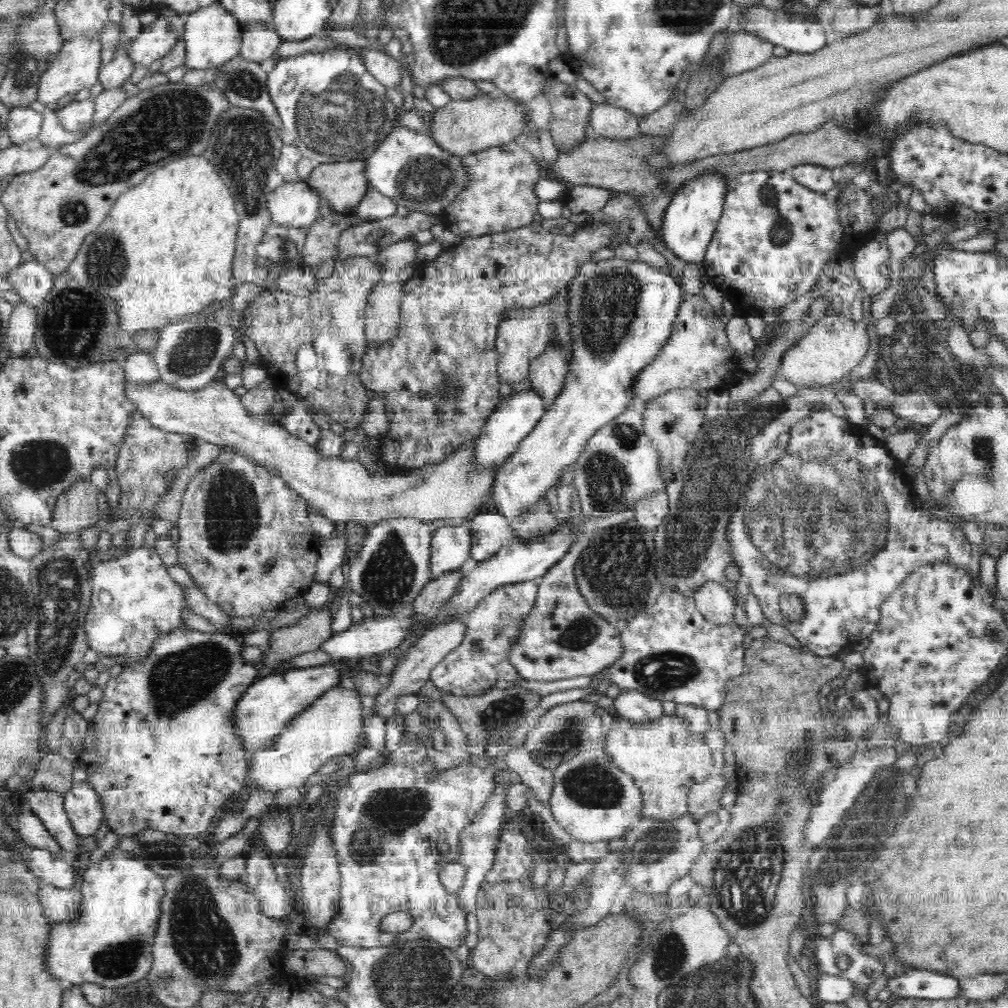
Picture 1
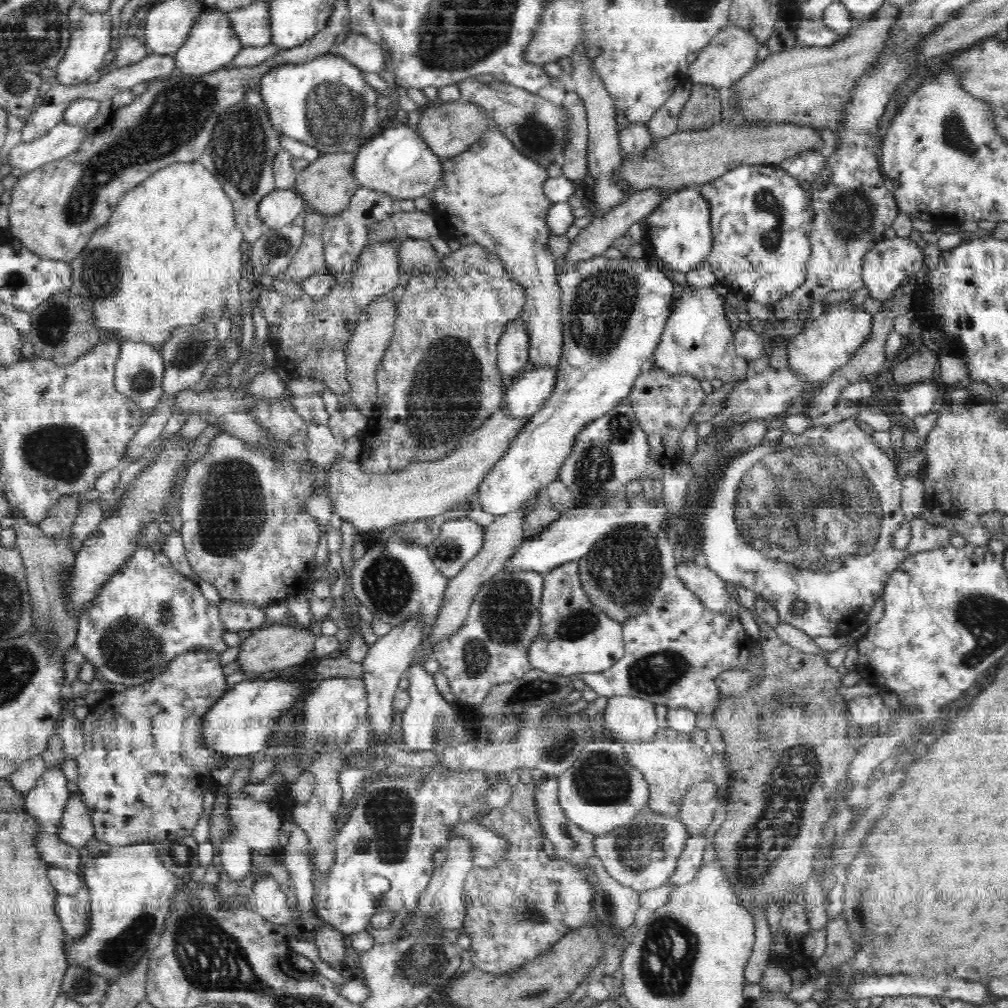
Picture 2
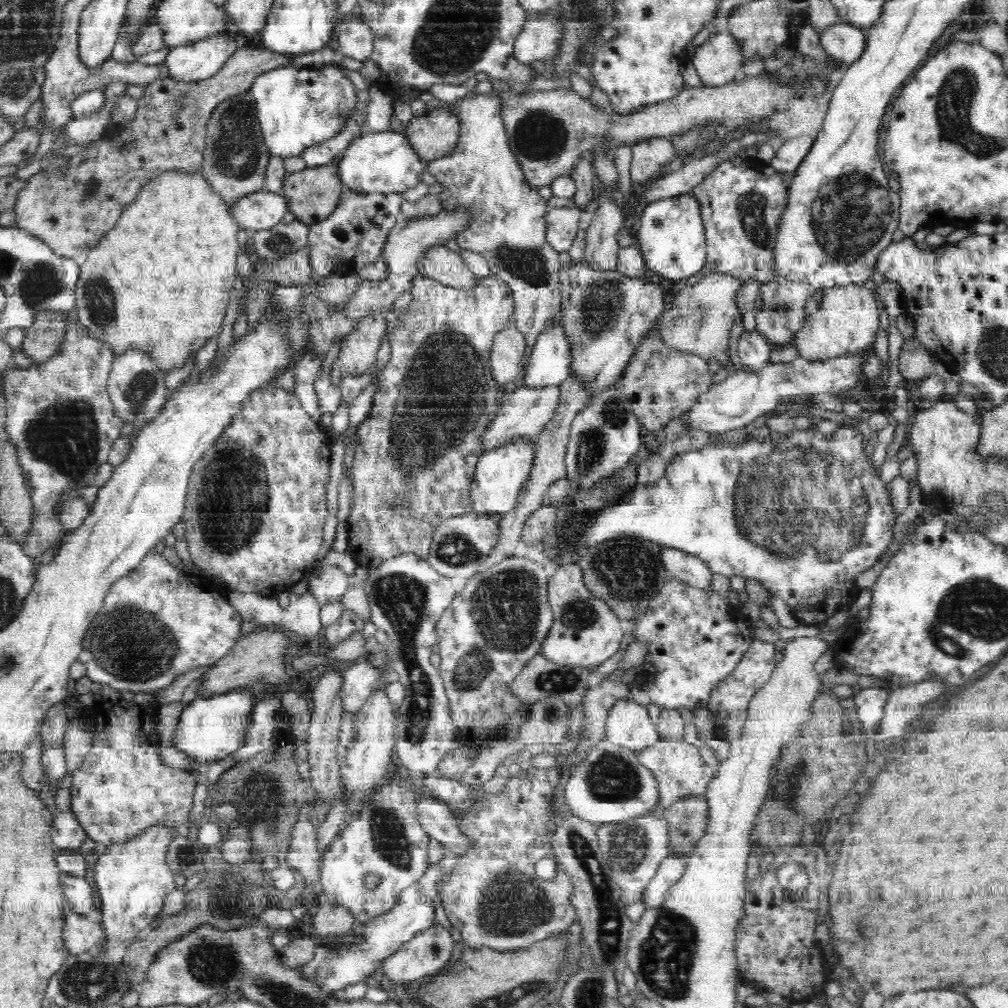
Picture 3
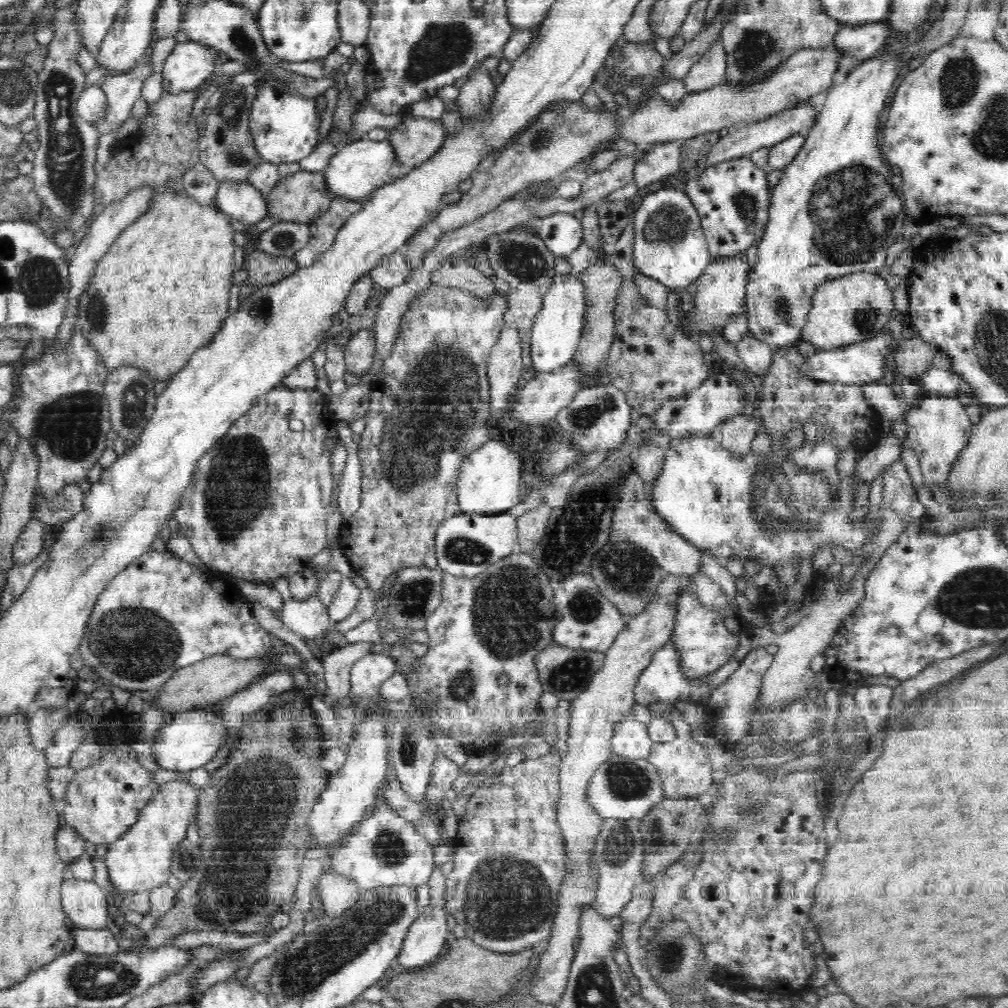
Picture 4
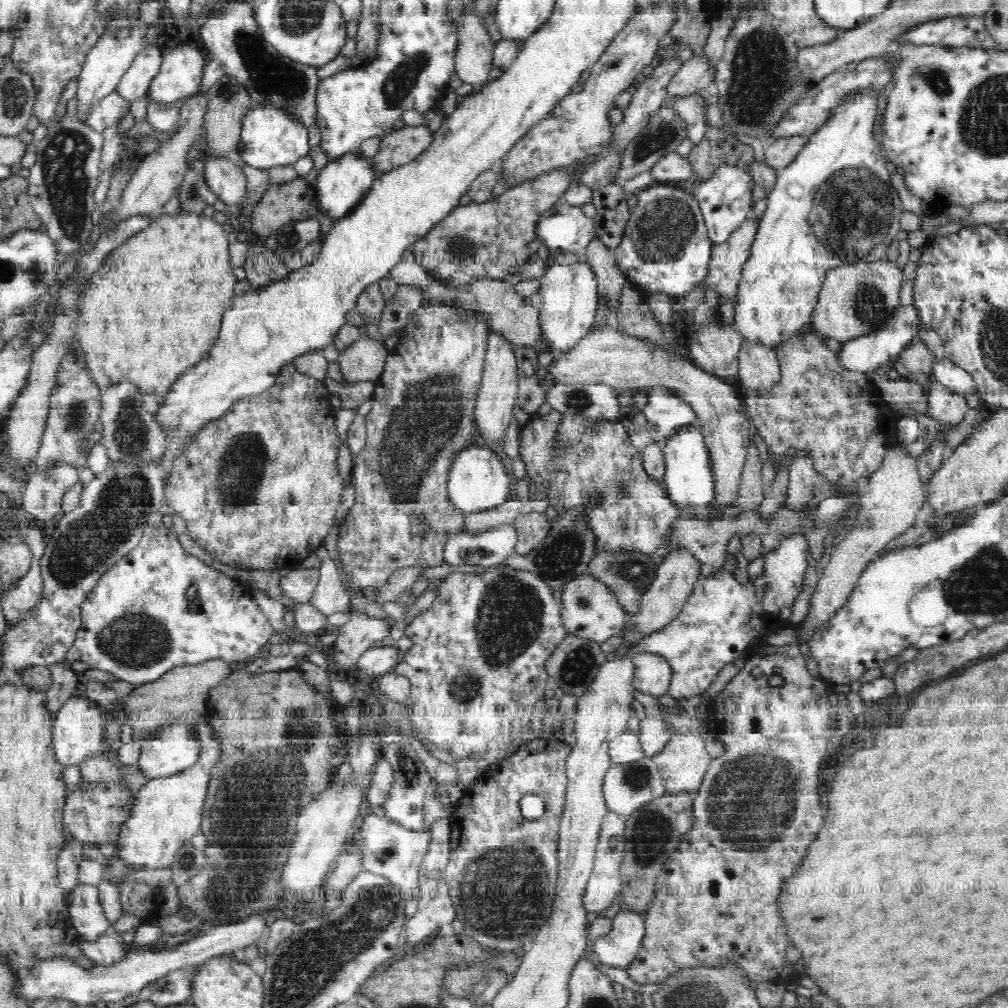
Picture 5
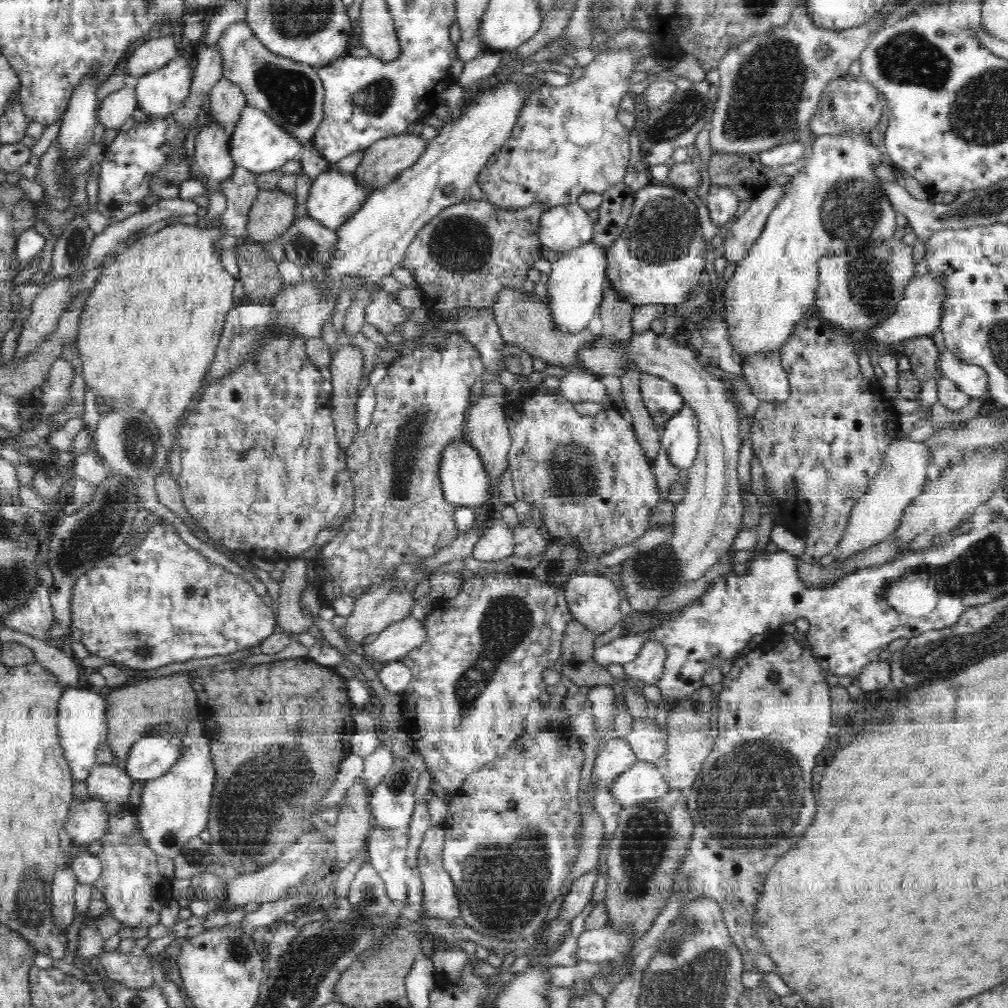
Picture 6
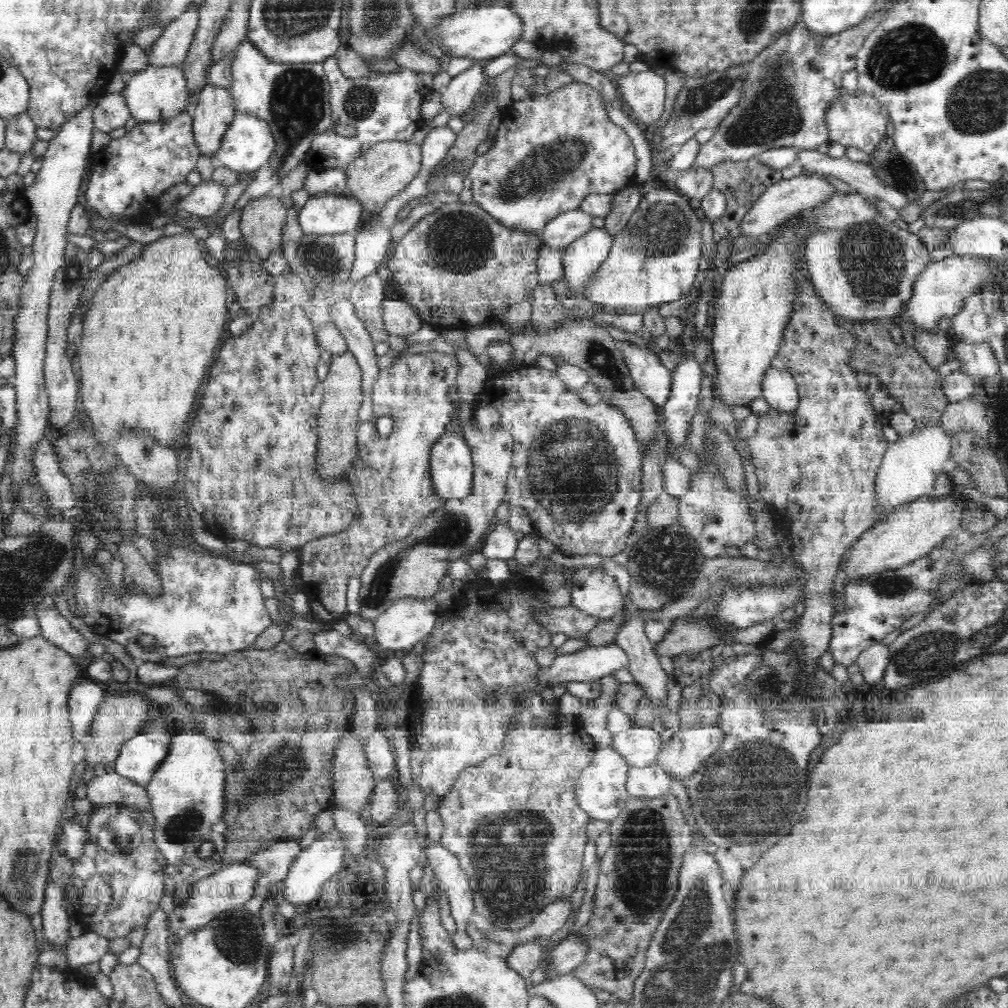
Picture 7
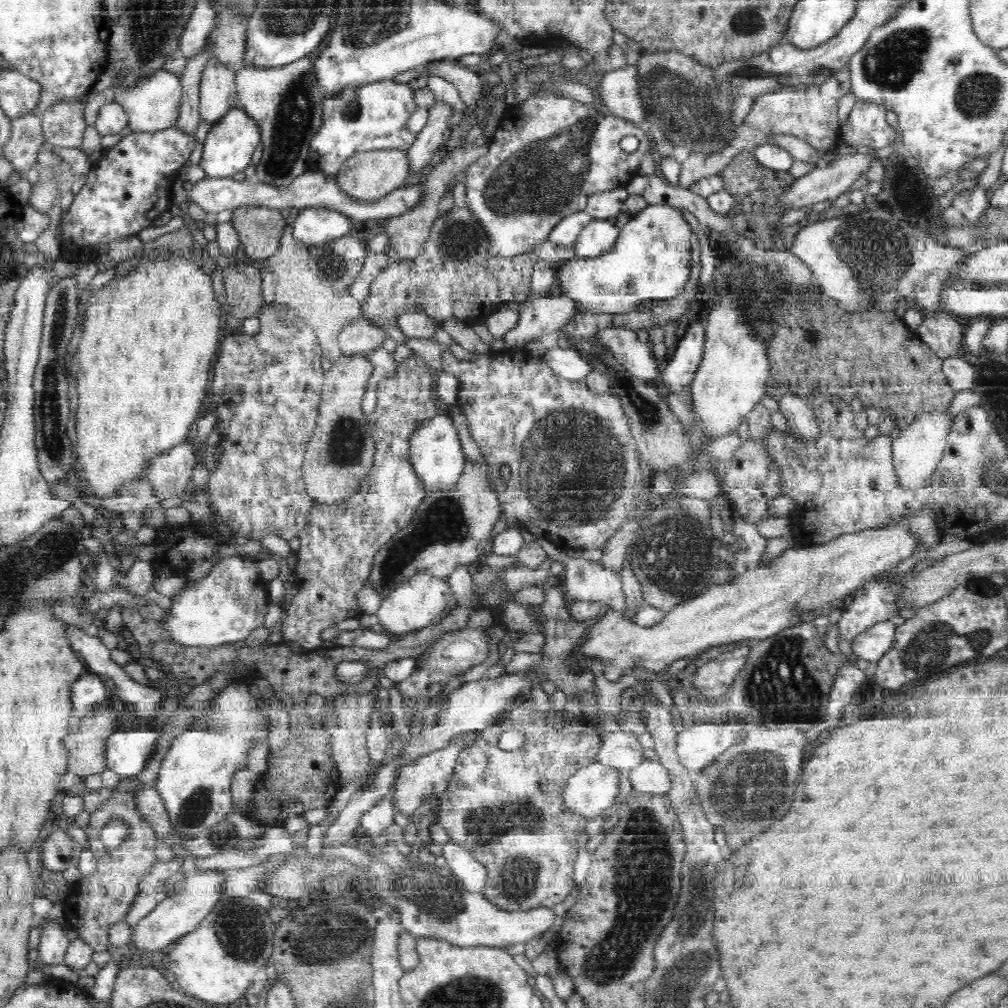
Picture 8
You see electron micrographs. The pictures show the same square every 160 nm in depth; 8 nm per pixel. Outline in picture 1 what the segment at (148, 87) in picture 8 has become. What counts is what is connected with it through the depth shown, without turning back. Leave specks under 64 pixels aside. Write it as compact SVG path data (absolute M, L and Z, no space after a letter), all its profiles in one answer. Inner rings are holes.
M219 2L191 12L185 22L182 39L185 46L187 68L204 70L227 63L240 55L242 22L231 15Z

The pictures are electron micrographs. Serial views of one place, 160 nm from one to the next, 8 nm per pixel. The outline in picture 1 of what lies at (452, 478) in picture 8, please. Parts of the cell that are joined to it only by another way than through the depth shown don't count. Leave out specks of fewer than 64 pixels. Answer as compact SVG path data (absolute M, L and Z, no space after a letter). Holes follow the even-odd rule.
M616 257L584 263L566 290L573 354L569 358L569 372L564 378L565 388L545 409L544 416L537 421L532 432L520 440L513 456L496 470L493 482L491 497L496 511L509 519L520 516L543 500L547 490L558 484L560 476L577 462L587 440L600 427L631 407L637 376L654 361L671 338L680 304L685 300L678 279L646 262Z

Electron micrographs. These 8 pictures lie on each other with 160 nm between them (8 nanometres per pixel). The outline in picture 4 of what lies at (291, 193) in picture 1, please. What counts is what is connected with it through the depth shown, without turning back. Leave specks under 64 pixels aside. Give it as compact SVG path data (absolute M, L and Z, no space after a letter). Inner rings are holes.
M220 182L216 192L216 206L236 222L250 228L268 218L265 195L247 182Z

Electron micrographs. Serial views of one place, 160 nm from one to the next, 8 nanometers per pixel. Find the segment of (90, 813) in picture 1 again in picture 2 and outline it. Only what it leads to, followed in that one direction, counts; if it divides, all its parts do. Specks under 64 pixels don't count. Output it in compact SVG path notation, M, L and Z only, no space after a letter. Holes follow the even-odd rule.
M71 793L66 804L61 824L55 832L66 844L82 850L95 837L92 818L80 793Z

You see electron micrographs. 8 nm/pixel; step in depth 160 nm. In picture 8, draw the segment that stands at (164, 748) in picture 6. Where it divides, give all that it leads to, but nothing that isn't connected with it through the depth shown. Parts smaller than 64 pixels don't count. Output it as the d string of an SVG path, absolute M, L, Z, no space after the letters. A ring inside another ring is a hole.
M123 724L105 741L107 768L123 778L140 774L156 750L160 733Z

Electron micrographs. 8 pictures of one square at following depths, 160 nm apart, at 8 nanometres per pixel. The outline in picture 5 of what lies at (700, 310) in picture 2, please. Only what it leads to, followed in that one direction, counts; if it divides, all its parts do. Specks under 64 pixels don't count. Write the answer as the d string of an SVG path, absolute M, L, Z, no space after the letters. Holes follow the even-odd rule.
M753 213L726 242L713 245L706 283L708 288L717 292L720 303L730 301L735 304L742 268L750 256L758 227L757 216Z

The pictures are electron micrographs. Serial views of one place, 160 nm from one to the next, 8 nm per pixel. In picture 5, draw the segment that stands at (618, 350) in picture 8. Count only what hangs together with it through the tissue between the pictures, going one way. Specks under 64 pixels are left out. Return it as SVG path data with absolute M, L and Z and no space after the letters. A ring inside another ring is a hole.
M666 387L649 388L646 407L640 412L646 417L648 434L659 443L678 432L684 424L697 423L692 406Z

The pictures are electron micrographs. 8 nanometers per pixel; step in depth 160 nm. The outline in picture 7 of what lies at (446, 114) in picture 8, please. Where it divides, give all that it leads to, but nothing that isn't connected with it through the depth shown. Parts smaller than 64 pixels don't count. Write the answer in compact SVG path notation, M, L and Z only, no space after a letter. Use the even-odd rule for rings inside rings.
M474 61L470 68L452 77L448 86L440 92L440 102L452 116L469 114L479 93L486 86L484 67L485 62Z

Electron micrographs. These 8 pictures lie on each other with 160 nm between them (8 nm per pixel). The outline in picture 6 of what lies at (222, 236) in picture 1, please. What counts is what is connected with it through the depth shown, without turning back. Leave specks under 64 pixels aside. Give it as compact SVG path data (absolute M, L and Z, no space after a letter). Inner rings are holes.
M183 223L166 225L158 232L142 235L131 245L115 256L107 263L105 268L95 281L95 286L89 292L86 299L84 310L80 315L80 324L75 345L80 350L80 358L83 363L83 380L86 381L86 386L94 390L98 396L108 398L110 402L118 402L114 406L122 404L122 398L126 398L128 394L134 394L140 404L148 404L148 406L140 406L140 410L144 410L152 421L156 423L156 427L160 429L160 440L167 450L173 448L174 437L170 434L170 430L176 426L178 418L184 414L187 406L192 402L194 394L201 392L204 386L205 376L208 374L208 368L211 367L215 360L217 347L222 336L224 324L226 322L227 314L234 308L234 296L232 290L234 282L237 278L230 275L222 262L220 261L220 247L218 241L222 233L218 225L210 225L204 228L198 228L196 225L187 225Z

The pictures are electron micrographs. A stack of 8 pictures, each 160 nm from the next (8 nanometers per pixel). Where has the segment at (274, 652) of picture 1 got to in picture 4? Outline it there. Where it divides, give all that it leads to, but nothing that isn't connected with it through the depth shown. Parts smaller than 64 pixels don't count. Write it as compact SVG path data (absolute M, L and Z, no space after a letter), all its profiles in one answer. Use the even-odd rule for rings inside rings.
M214 655L198 663L176 670L170 680L160 686L158 706L171 712L184 712L184 710L197 709L218 704L219 701L235 692L242 691L244 687L256 682L267 670L267 665L262 657L252 659L238 659L230 655Z

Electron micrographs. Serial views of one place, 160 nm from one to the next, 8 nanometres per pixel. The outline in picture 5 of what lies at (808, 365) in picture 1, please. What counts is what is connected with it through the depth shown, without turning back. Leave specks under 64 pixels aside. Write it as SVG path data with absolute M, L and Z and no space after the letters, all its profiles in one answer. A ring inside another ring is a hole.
M860 261L828 269L815 304L811 323L826 339L846 341L877 332L887 324L900 304L902 272L888 262Z

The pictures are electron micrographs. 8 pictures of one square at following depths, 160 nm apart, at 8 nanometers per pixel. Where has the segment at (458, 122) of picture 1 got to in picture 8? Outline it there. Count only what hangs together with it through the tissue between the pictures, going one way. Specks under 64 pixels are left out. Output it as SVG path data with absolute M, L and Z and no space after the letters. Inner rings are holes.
M405 150L360 151L341 165L336 174L340 191L353 199L373 204L379 198L402 187L410 174L408 153Z

